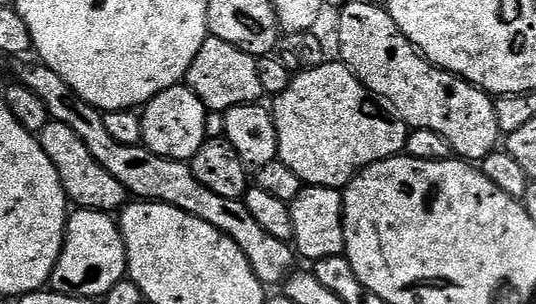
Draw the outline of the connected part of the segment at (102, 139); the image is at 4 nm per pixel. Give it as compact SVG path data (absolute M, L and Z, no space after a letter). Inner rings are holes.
M40 63L25 65L21 69L19 81L43 101L52 120L71 127L71 131L75 131L75 135L83 139L87 151L91 151L91 155L95 155L99 164L107 171L111 171L111 175L115 175L115 179L119 179L119 183L123 183L125 190L134 198L161 201L165 205L179 207L203 219L203 223L211 223L211 227L227 234L237 244L239 251L247 255L255 275L266 287L280 286L285 278L294 272L295 250L292 244L275 239L275 235L267 235L267 231L263 231L263 227L255 223L251 211L247 211L244 200L215 195L215 192L209 191L199 183L186 162L172 161L155 155L150 149L146 149L144 144L128 145L111 139L111 135L107 135L107 127L103 127L102 110L79 99L79 95L75 95L75 91L71 91L71 87L67 87L67 83L63 83L63 79L59 79L59 75L51 71L51 67Z

